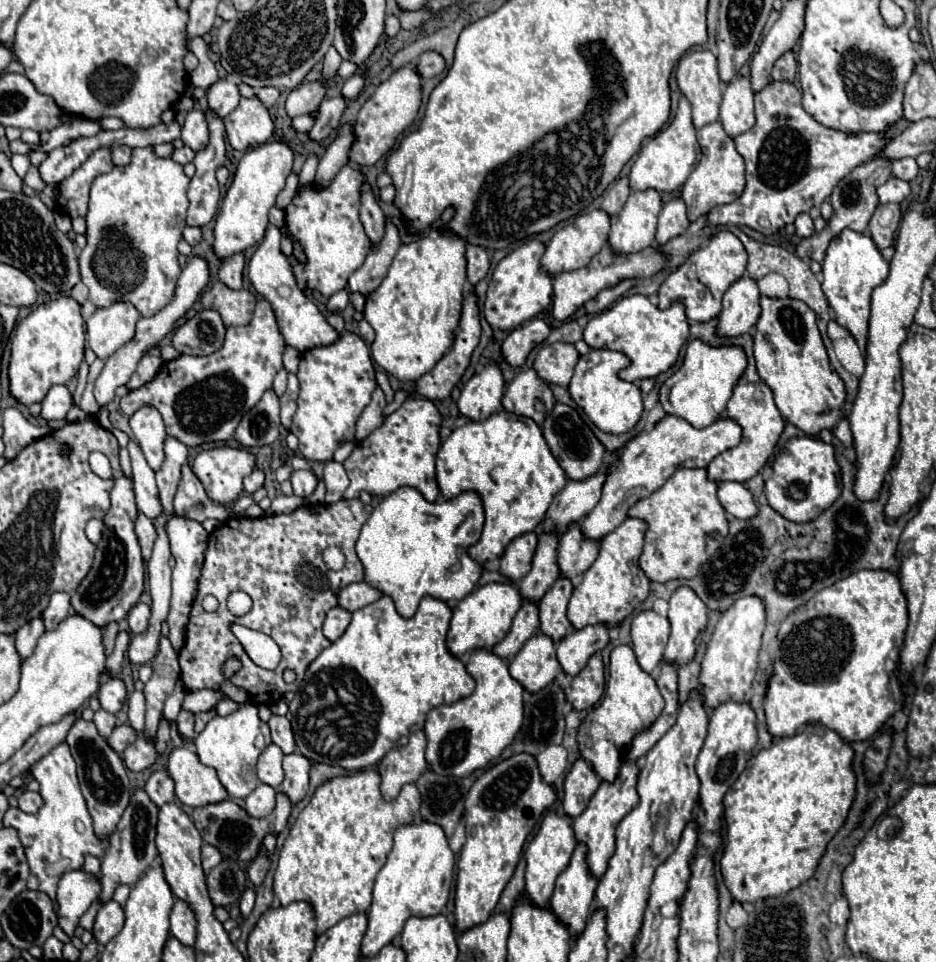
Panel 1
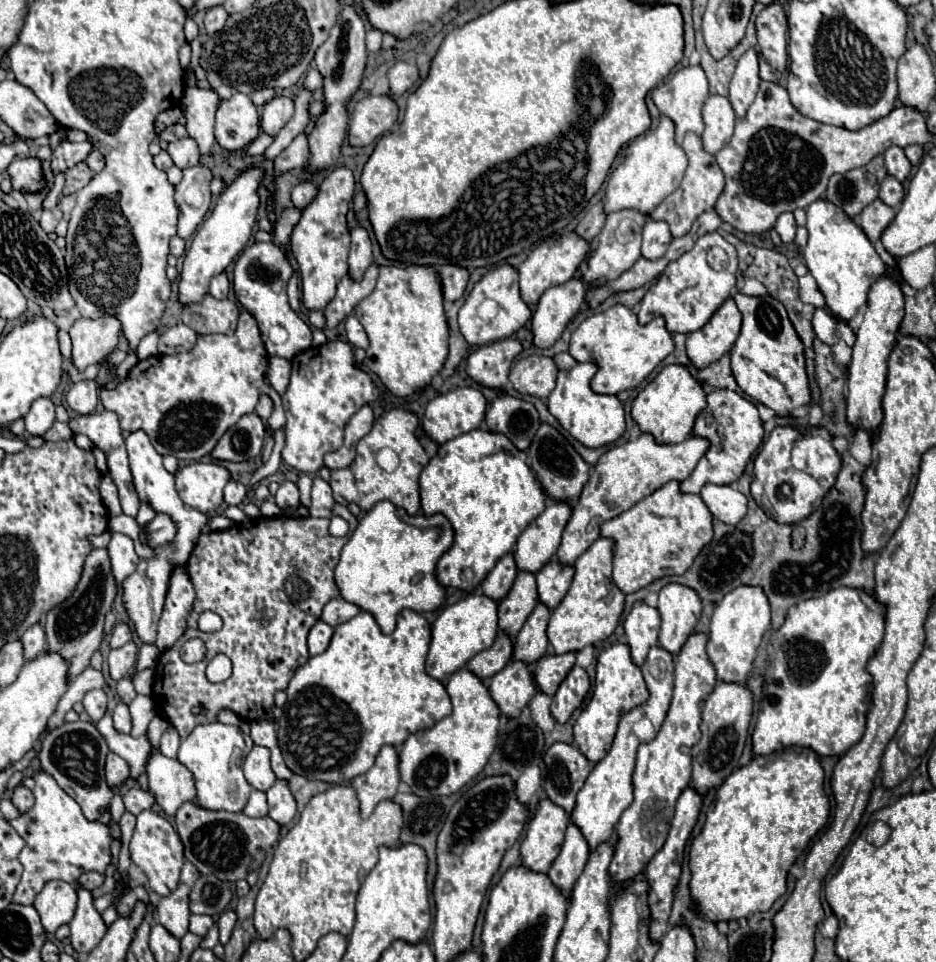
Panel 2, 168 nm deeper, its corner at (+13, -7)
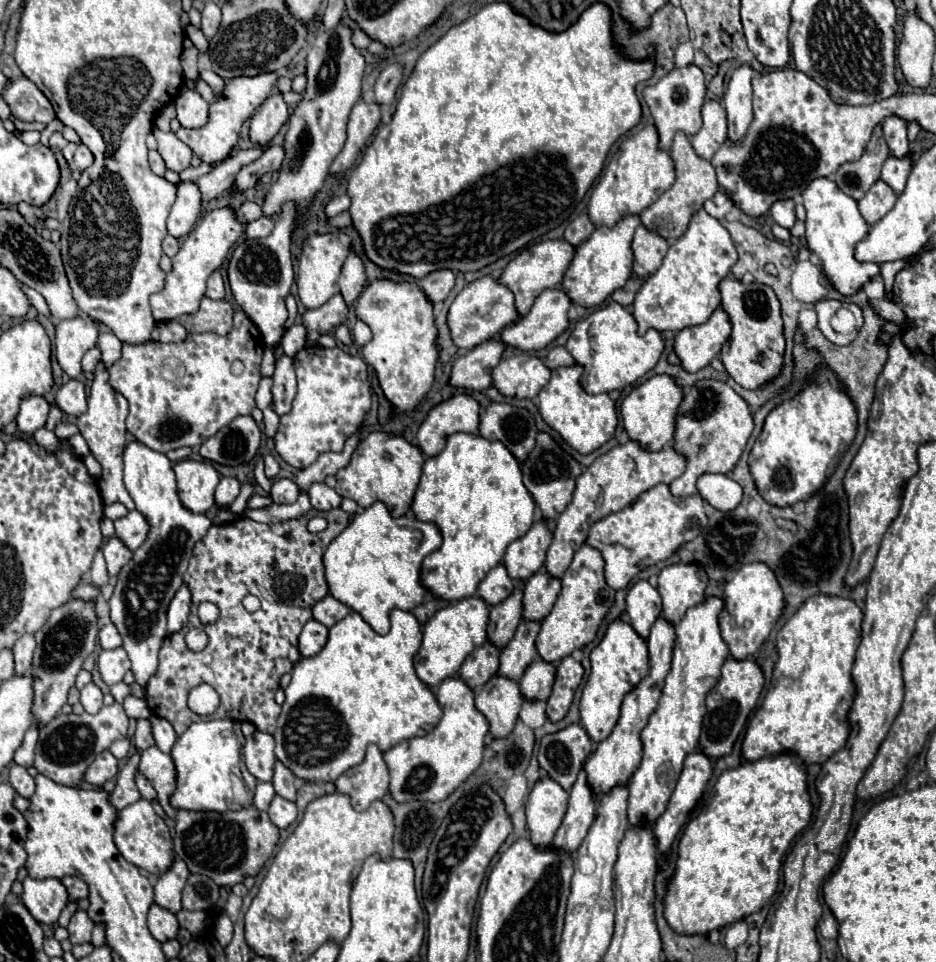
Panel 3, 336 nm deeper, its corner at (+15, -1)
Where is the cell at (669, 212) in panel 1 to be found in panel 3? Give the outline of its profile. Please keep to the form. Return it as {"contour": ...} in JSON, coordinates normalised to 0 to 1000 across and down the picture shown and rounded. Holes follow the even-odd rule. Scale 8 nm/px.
{"contour":[[[684,233],[677,241],[675,262],[677,262],[679,287],[690,289],[705,279],[705,274],[714,262],[714,252],[707,245],[701,245],[701,241],[694,241]]]}

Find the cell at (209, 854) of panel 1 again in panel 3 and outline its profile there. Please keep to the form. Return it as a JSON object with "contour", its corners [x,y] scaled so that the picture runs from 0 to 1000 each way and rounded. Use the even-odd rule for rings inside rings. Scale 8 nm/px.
{"contour":[[[188,892],[184,896],[184,900],[169,911],[167,919],[165,919],[165,929],[167,929],[167,940],[171,940],[173,944],[179,944],[182,948],[190,948],[194,944],[194,923],[201,915],[203,906],[197,898],[197,894]]]}

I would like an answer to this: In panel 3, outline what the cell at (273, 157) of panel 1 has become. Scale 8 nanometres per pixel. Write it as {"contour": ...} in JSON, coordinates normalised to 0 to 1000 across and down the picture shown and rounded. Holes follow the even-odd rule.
{"contour":[[[244,214],[231,216],[222,220],[218,227],[214,227],[212,235],[199,245],[190,264],[184,268],[184,281],[177,285],[175,299],[160,310],[165,333],[175,335],[175,333],[192,331],[194,326],[207,326],[220,304],[222,287],[235,279],[244,260],[259,243],[261,243],[261,235],[252,229],[250,218],[246,218]]]}

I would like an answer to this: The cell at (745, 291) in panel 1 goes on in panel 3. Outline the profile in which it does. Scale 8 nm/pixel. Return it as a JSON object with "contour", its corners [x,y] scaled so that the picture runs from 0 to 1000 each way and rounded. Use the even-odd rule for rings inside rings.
{"contour":[[[771,320],[763,322],[763,326],[752,337],[726,343],[720,353],[720,366],[726,372],[729,383],[733,387],[746,387],[752,383],[769,368],[769,362],[778,353],[780,343],[778,328],[774,328]]]}

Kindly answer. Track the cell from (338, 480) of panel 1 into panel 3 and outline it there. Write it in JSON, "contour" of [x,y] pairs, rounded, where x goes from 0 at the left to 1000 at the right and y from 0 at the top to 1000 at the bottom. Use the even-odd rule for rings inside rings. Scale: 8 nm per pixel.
{"contour":[[[333,503],[333,507],[329,509],[329,516],[338,530],[355,530],[355,528],[361,528],[365,522],[359,509],[350,507],[348,503]]]}

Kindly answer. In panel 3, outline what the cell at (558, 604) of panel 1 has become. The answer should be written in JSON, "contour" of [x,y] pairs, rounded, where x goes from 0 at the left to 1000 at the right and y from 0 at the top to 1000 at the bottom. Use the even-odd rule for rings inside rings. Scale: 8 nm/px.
{"contour":[[[558,647],[549,659],[549,663],[543,667],[541,674],[534,678],[534,694],[532,703],[545,705],[553,709],[560,701],[560,696],[566,692],[566,688],[573,684],[573,659],[577,655],[577,647]]]}

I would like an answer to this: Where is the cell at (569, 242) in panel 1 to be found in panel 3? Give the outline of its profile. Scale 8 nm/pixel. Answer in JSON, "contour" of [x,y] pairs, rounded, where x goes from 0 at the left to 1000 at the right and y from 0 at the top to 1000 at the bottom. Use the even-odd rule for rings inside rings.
{"contour":[[[579,249],[575,254],[562,256],[551,268],[545,270],[545,274],[536,281],[532,287],[532,293],[538,295],[549,304],[549,318],[556,328],[562,328],[573,312],[573,308],[583,299],[596,299],[600,295],[600,287],[607,281],[607,274],[613,266],[613,258],[609,254],[603,254],[603,249]]]}

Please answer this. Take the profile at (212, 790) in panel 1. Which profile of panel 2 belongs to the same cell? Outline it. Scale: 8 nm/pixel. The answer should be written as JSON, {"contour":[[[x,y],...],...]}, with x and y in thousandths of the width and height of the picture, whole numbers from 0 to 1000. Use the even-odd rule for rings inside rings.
{"contour":[[[162,784],[158,790],[160,823],[179,848],[186,848],[197,834],[209,832],[209,813],[205,802],[186,788]]]}

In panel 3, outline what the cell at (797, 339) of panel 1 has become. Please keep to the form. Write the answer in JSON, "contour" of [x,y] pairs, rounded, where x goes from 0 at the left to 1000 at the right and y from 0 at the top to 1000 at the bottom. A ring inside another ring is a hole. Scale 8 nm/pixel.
{"contour":[[[774,289],[767,295],[771,306],[771,322],[778,326],[782,337],[782,347],[778,358],[769,366],[769,374],[776,380],[776,387],[799,405],[808,405],[810,401],[825,395],[835,383],[838,368],[838,347],[835,347],[835,328],[833,314],[827,301],[818,295],[803,293],[795,297],[791,291]]]}

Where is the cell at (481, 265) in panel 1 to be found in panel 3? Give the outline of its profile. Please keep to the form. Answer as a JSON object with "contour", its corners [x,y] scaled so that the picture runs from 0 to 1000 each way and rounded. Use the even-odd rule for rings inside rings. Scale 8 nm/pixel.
{"contour":[[[466,281],[466,283],[459,283],[457,287],[453,287],[451,291],[447,291],[447,297],[462,316],[468,316],[479,310],[479,306],[485,297],[485,291],[487,291],[487,287],[483,281]]]}

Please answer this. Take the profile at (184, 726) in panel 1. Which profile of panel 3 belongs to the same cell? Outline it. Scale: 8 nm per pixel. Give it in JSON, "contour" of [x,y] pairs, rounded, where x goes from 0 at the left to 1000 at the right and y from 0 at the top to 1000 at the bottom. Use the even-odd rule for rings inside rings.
{"contour":[[[160,744],[160,753],[162,753],[162,765],[165,765],[167,775],[179,784],[188,771],[188,763],[186,763],[184,753],[175,746],[169,746],[169,744]]]}

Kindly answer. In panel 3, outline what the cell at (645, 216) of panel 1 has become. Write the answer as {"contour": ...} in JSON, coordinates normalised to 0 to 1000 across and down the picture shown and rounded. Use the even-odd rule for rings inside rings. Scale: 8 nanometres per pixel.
{"contour":[[[669,225],[656,237],[641,235],[632,241],[632,245],[624,254],[620,254],[620,258],[615,258],[613,268],[600,291],[600,301],[611,312],[611,316],[626,318],[626,320],[637,318],[645,314],[645,310],[652,308],[656,301],[669,295],[669,291],[675,285],[673,252],[675,252],[675,245],[682,233],[684,233],[682,225]]]}

